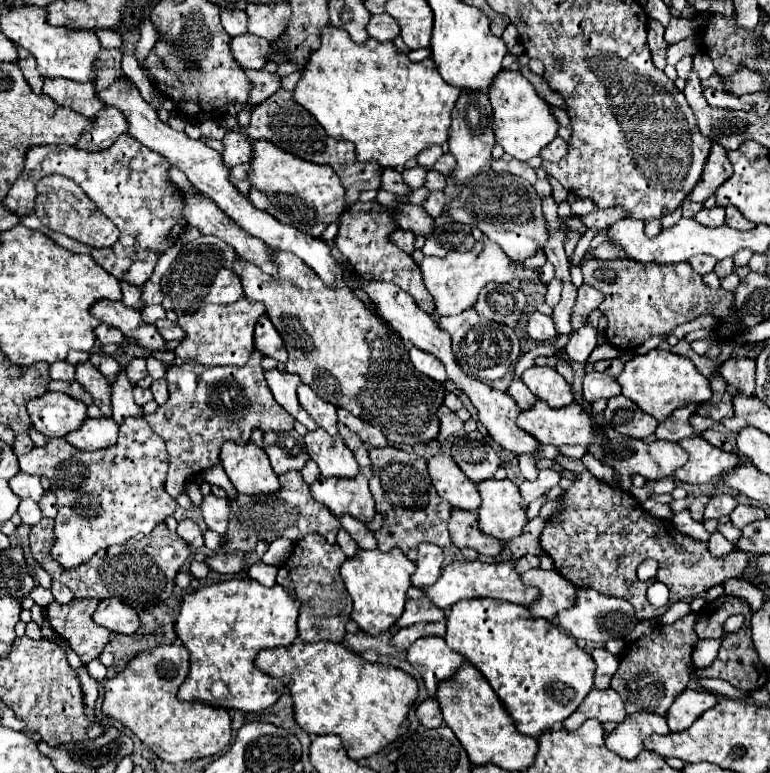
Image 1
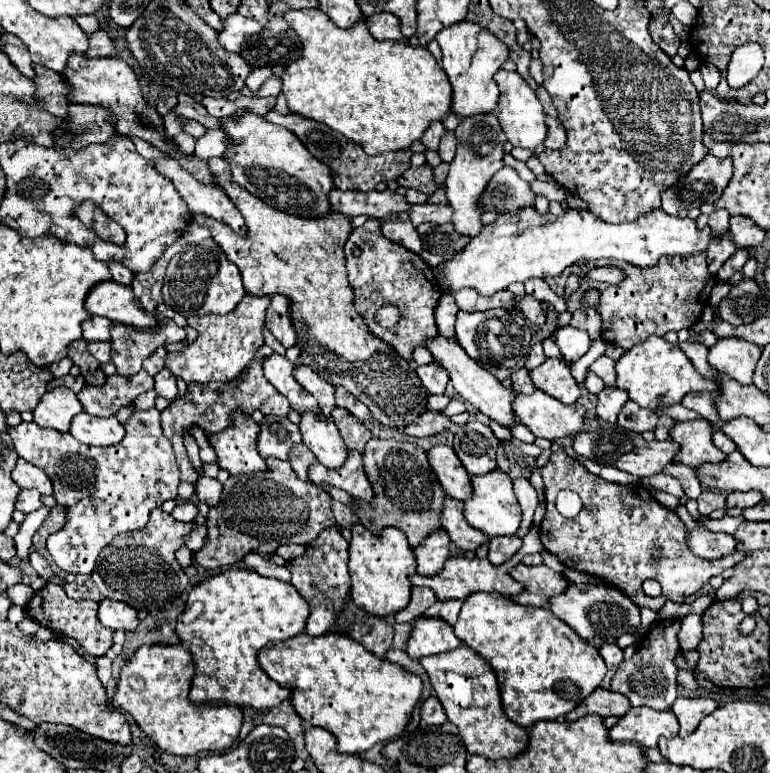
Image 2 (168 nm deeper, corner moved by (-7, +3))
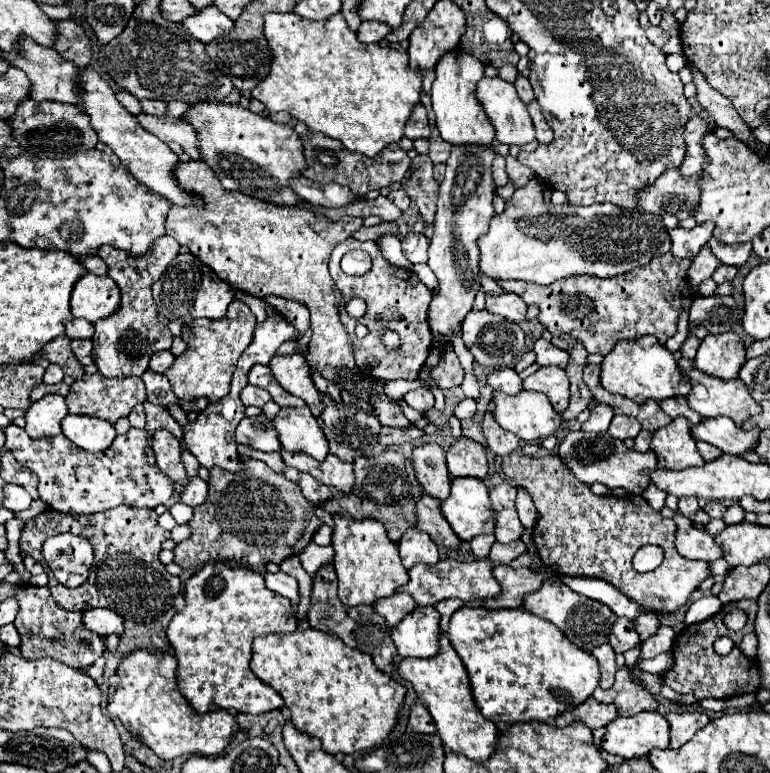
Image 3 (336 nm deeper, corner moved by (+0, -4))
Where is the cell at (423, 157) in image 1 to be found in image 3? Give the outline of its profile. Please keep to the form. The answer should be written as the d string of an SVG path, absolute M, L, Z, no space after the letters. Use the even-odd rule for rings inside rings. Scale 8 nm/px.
M418 102L410 114L410 120L406 124L406 136L410 140L414 138L428 138L430 136L430 126L428 126L428 116L426 116L426 108Z

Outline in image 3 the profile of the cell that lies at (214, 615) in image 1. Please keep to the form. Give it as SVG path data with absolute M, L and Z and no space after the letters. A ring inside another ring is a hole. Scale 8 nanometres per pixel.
M214 562L212 566L202 566L194 576L186 580L184 588L186 606L170 620L168 624L168 640L176 652L178 660L178 688L190 706L198 712L214 712L214 710L236 710L246 714L264 714L268 710L282 708L282 696L272 690L272 686L260 682L250 669L252 644L256 636L268 632L294 632L298 628L298 618L288 602L288 598L274 594L264 586L264 576L252 570L244 570L240 566L230 568L228 564Z

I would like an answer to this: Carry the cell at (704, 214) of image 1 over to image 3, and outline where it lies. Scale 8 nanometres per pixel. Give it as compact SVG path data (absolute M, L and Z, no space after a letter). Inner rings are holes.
M704 222L686 230L686 228L672 228L668 234L672 238L672 254L678 258L694 258L702 246L708 244L708 240L712 238L712 230L714 224L712 222Z

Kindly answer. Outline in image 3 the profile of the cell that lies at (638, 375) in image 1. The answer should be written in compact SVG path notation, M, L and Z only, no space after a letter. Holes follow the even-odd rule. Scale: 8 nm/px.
M652 336L616 342L616 346L604 356L600 364L600 384L604 390L626 396L638 404L646 402L648 398L660 402L670 396L686 396L692 390L690 380L678 368L672 352Z

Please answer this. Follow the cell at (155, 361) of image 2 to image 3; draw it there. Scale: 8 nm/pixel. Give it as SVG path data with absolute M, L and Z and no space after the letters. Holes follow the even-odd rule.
M166 350L166 352L156 352L156 354L150 358L148 370L152 370L152 372L164 372L166 368L172 366L174 360L176 360L176 356L174 356L170 350Z

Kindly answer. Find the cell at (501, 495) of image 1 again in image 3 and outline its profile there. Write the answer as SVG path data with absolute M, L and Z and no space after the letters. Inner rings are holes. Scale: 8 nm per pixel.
M454 478L450 496L440 504L442 516L460 540L494 532L494 514L488 488L478 478Z

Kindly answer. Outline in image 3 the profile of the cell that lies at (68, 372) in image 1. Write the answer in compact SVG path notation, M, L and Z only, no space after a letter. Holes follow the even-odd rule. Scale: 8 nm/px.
M50 364L50 366L46 368L46 374L44 374L44 382L46 382L46 384L58 384L58 382L62 382L62 378L64 378L64 372L62 372L60 366Z

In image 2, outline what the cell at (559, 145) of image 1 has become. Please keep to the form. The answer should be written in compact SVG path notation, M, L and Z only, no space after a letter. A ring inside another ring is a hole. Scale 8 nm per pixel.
M547 117L547 127L549 127L549 133L547 133L547 141L543 143L545 149L561 149L565 147L565 127L559 123L559 119L553 119L553 117Z

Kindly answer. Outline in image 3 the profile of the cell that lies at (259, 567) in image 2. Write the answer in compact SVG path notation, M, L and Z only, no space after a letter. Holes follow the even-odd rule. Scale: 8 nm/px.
M280 570L280 572L276 572L276 574L266 574L264 580L266 580L266 586L268 586L272 592L276 592L276 594L280 594L280 596L286 596L286 598L292 602L292 606L296 608L296 602L300 602L296 578L288 576L286 572Z

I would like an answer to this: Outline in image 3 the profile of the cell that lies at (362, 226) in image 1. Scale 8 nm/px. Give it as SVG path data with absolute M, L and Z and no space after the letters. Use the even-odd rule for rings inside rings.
M348 238L344 240L342 244L338 244L330 256L330 276L332 280L336 282L336 288L340 290L342 294L342 302L346 304L350 298L354 296L360 296L366 300L368 304L368 312L362 320L354 320L346 314L344 308L340 308L340 320L342 324L346 326L348 330L348 336L350 336L350 344L352 344L352 350L354 350L354 358L356 358L356 368L360 374L368 376L368 378L380 378L382 382L384 380L396 380L396 378L402 378L402 380L416 380L418 374L420 374L420 368L424 366L424 360L428 358L428 350L430 350L430 344L432 344L432 332L430 332L430 326L428 326L428 318L426 318L426 312L428 312L428 306L430 306L430 300L432 300L432 290L426 288L414 272L408 272L408 270L402 270L402 268L396 268L392 266L380 252L378 244L376 242L358 242L354 238ZM354 248L362 248L362 250L370 250L370 256L372 256L372 270L360 278L352 278L352 276L346 276L342 270L340 270L340 258L354 250ZM362 322L364 326L368 326L368 336L358 340L354 336L354 326ZM386 330L394 330L400 334L400 340L402 340L402 346L398 350L388 350L386 346L380 344L380 336L386 332ZM368 356L376 356L380 360L380 366L372 372L364 372L364 364L366 364L366 358Z

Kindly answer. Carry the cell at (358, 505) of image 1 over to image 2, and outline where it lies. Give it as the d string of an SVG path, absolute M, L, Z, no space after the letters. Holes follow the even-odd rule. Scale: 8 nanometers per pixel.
M351 451L345 465L339 469L327 469L321 463L315 463L309 469L309 481L315 485L339 487L339 489L347 491L351 497L369 503L375 497L375 493L367 479L361 457L363 455L359 451Z

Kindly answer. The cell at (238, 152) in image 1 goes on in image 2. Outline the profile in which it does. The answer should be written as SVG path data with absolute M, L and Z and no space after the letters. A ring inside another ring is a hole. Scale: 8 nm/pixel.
M209 129L201 139L197 139L195 145L195 155L201 159L211 159L211 157L223 157L223 151L231 147L231 141L227 139L227 133L221 129Z

